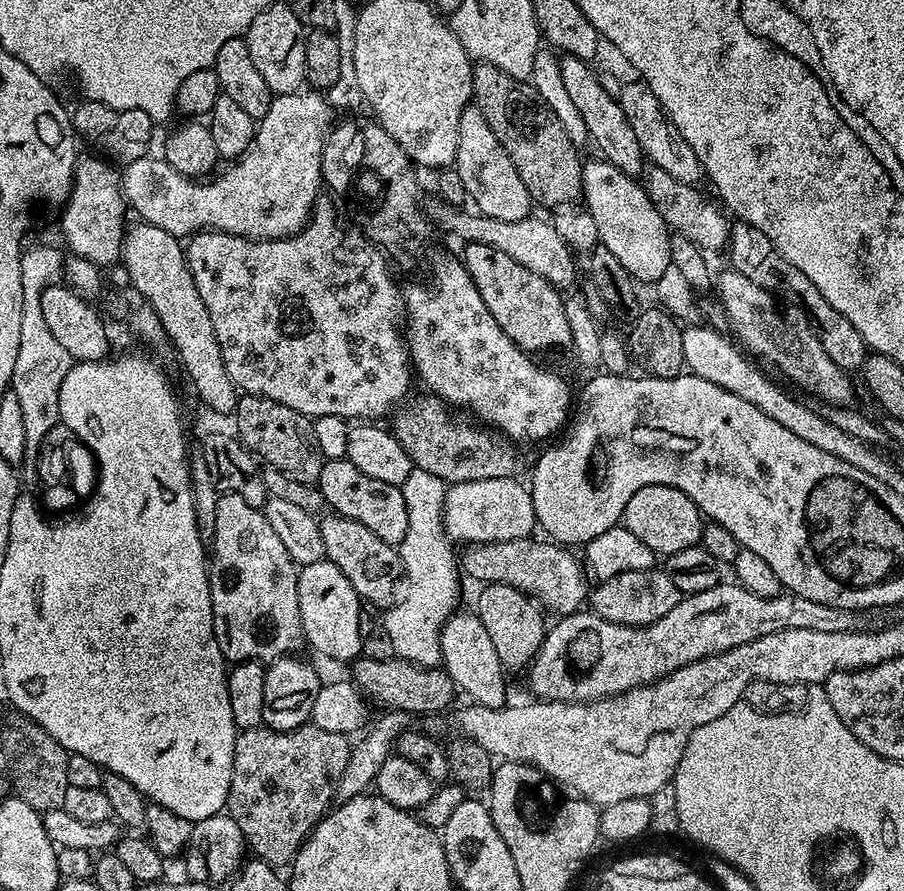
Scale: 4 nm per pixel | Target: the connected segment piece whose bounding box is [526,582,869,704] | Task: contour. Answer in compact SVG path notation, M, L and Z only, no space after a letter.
M721 582L710 590L702 590L693 596L684 596L658 622L646 628L631 628L625 624L606 622L591 610L573 612L570 616L559 617L556 625L549 627L544 633L542 646L536 657L526 669L528 684L532 687L533 697L540 700L561 700L567 704L585 704L588 700L605 700L607 696L617 696L630 690L640 688L644 684L655 684L674 670L686 666L690 662L698 662L707 656L722 654L726 650L734 650L734 646L746 646L746 642L754 642L754 638L762 638L766 634L774 634L778 630L793 628L794 630L826 630L827 632L859 632L867 629L869 613L864 610L849 610L826 606L822 602L810 602L810 598L781 594L779 596L760 596L745 588L739 582Z

